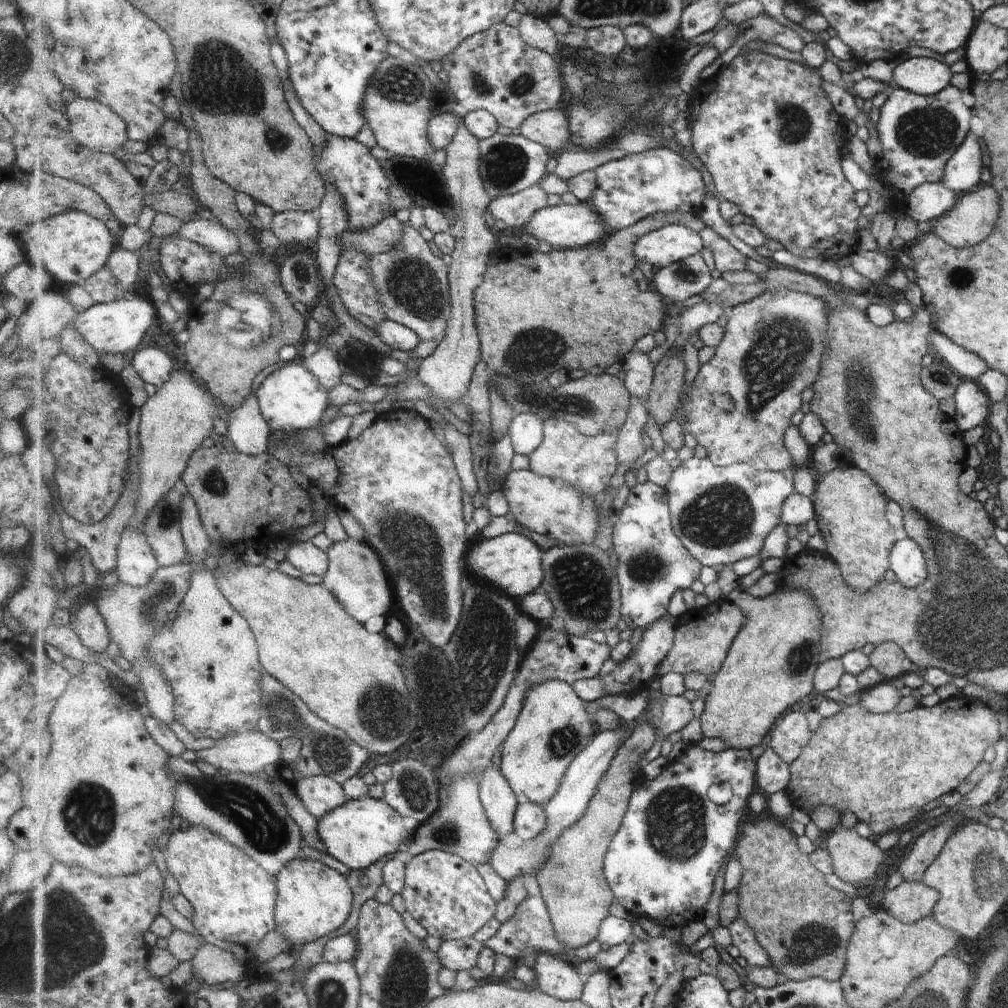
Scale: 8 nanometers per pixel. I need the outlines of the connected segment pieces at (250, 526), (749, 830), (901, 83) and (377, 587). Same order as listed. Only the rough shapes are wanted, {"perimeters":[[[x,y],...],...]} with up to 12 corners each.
{"perimeters":[[[269,452],[193,453],[182,487],[212,542],[257,544],[317,520]],[[775,816],[741,824],[738,914],[787,980],[837,981],[853,932]],[[926,57],[899,61],[892,85],[931,96],[949,85],[947,65]],[[366,541],[326,552],[323,586],[364,625],[387,616],[393,588]]]}

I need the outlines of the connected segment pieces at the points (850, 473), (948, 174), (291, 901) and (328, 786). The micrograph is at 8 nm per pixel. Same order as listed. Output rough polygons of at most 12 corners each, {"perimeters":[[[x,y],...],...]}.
{"perimeters":[[[862,470],[823,474],[810,499],[825,553],[856,593],[897,542]],[[969,131],[944,164],[954,193],[980,180],[981,150]],[[303,856],[276,878],[276,930],[300,950],[339,932],[347,875]],[[330,776],[297,778],[294,785],[319,820],[348,801]]]}

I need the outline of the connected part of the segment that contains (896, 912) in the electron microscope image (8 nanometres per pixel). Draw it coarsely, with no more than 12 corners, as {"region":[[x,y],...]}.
{"region":[[919,881],[884,891],[883,910],[907,924],[929,917],[939,893]]}

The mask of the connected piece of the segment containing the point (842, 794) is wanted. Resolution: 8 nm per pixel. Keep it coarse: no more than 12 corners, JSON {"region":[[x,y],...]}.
{"region":[[997,711],[822,721],[792,762],[794,806],[872,837],[953,792],[999,739]]}

